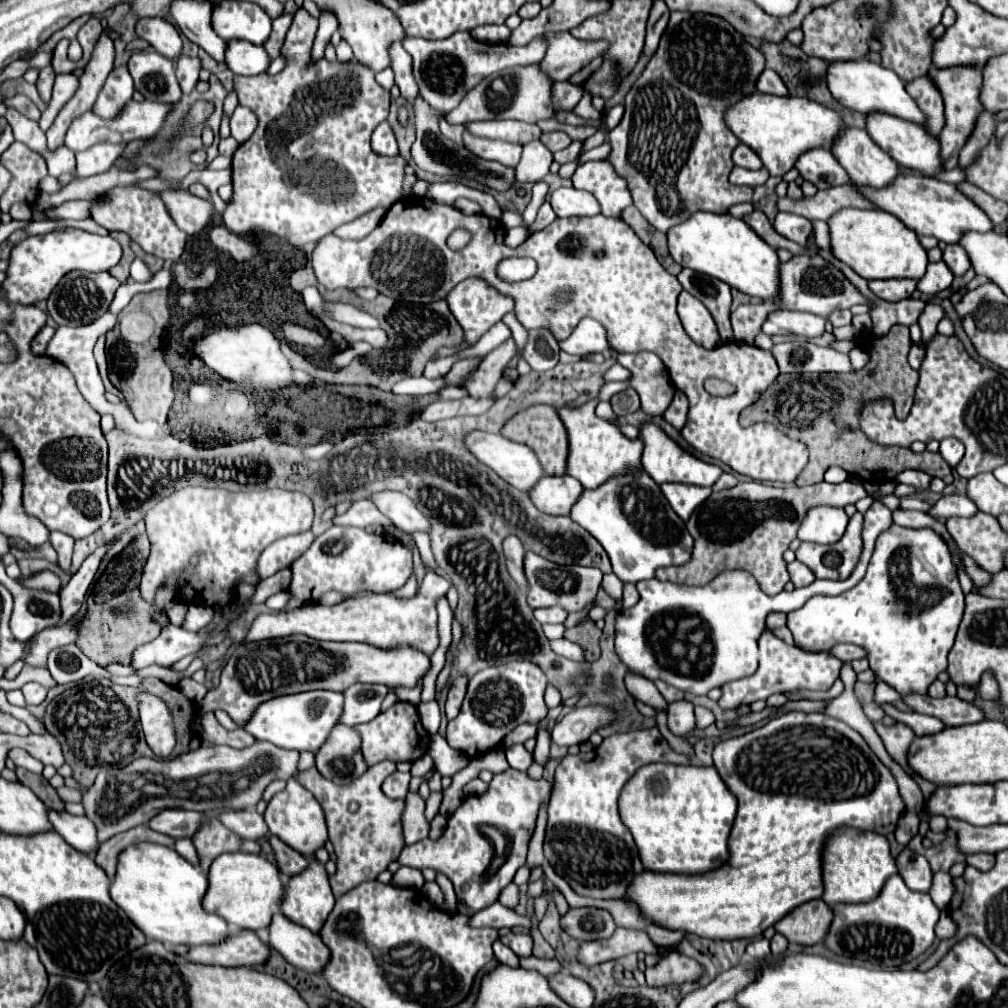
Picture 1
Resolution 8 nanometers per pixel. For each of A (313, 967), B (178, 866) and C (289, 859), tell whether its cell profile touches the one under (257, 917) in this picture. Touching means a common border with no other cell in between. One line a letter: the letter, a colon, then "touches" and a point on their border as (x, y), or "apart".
A: touches (271, 919)
B: touches (214, 912)
C: touches (278, 869)

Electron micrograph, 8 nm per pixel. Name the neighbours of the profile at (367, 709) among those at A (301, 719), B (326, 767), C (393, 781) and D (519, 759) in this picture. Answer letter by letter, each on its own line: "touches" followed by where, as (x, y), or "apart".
A: touches (343, 707)
B: touches (348, 725)
C: apart
D: apart

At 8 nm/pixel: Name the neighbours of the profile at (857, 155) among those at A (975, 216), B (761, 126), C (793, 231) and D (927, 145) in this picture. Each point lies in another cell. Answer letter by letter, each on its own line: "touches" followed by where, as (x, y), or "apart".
A: touches (881, 187)
B: touches (838, 139)
C: apart
D: touches (882, 148)

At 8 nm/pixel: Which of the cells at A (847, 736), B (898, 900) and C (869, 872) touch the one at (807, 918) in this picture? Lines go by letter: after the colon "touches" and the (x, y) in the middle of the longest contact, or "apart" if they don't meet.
A: touches (796, 907)
B: touches (830, 924)
C: touches (826, 902)

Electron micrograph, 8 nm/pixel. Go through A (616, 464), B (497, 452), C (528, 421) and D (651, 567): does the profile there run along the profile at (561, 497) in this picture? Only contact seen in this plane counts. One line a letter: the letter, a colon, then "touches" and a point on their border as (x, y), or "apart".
A: touches (576, 479)
B: touches (537, 483)
C: touches (556, 475)
D: touches (575, 503)

